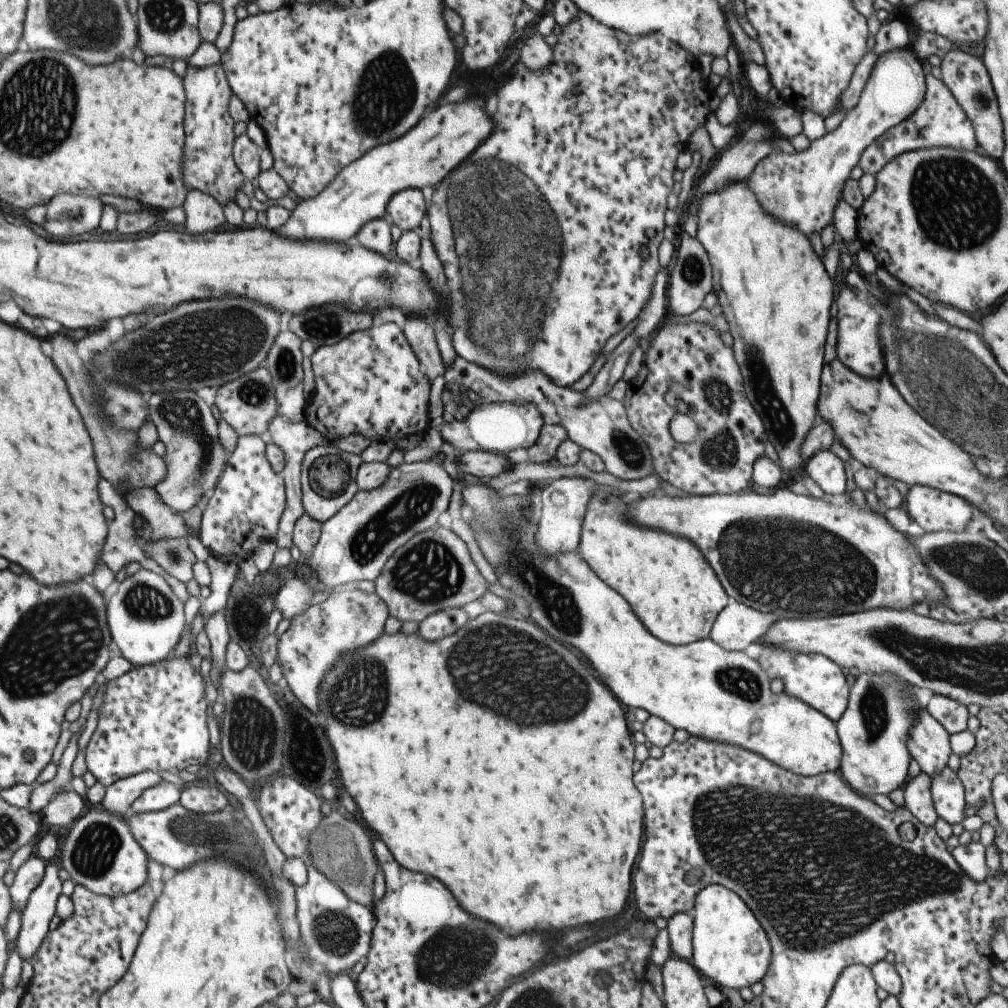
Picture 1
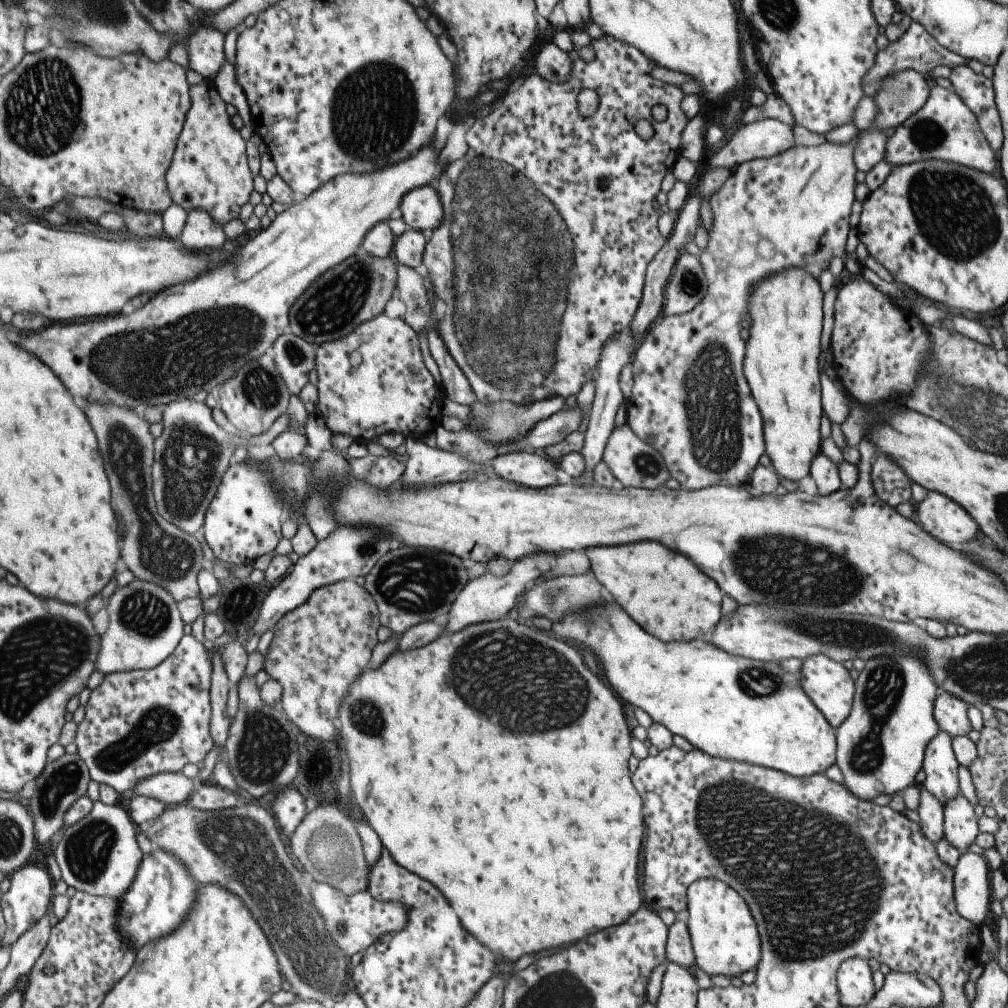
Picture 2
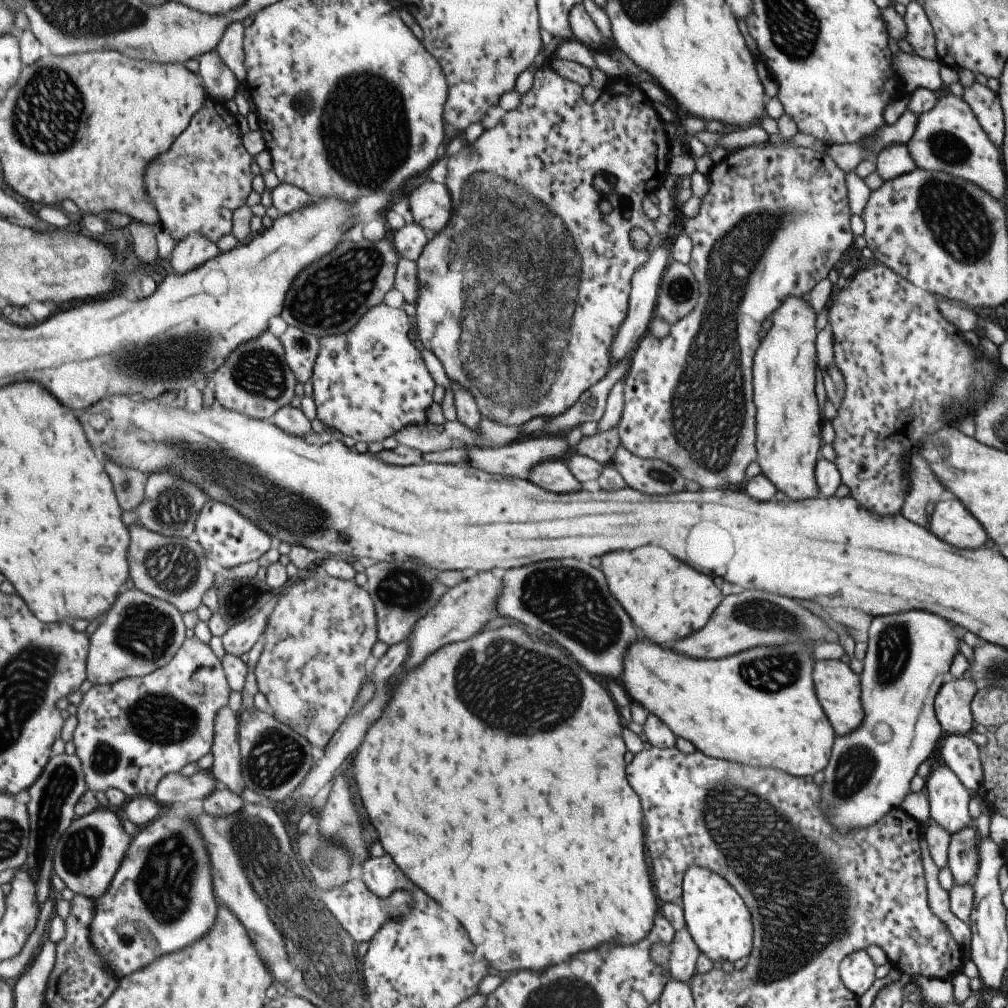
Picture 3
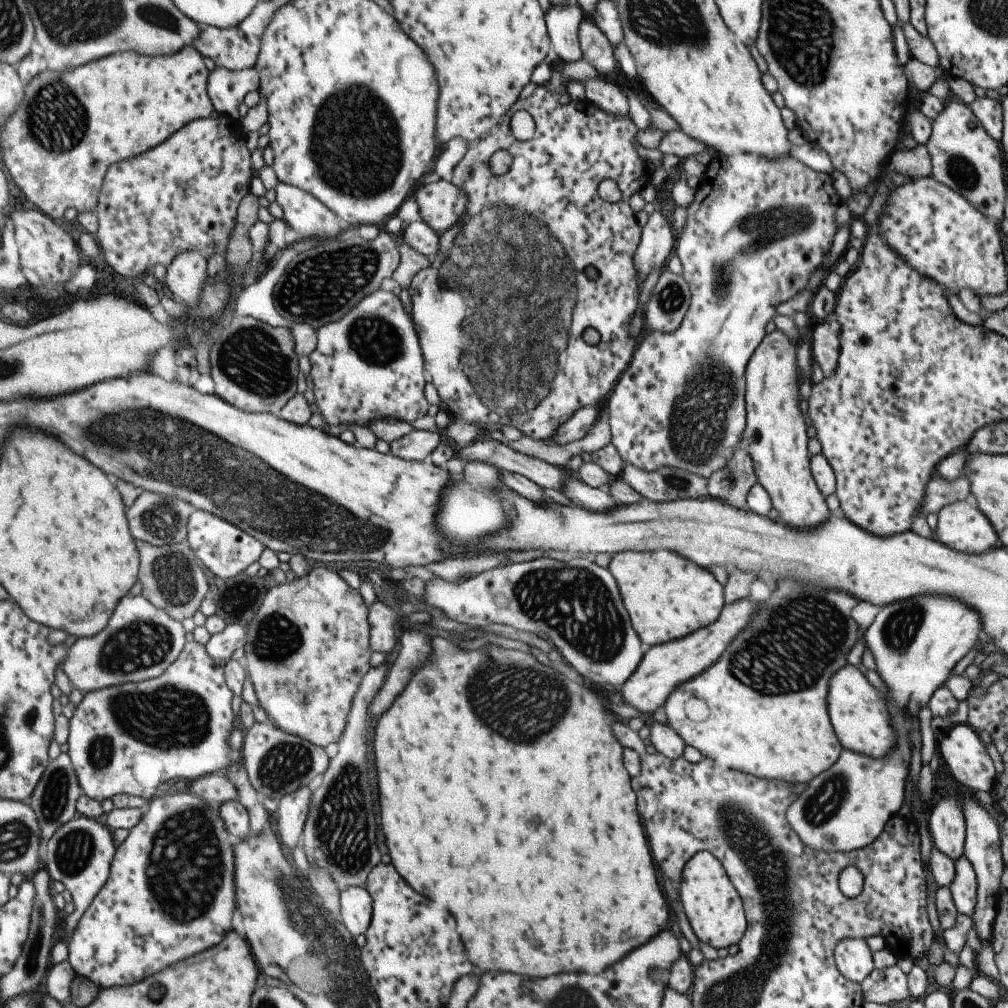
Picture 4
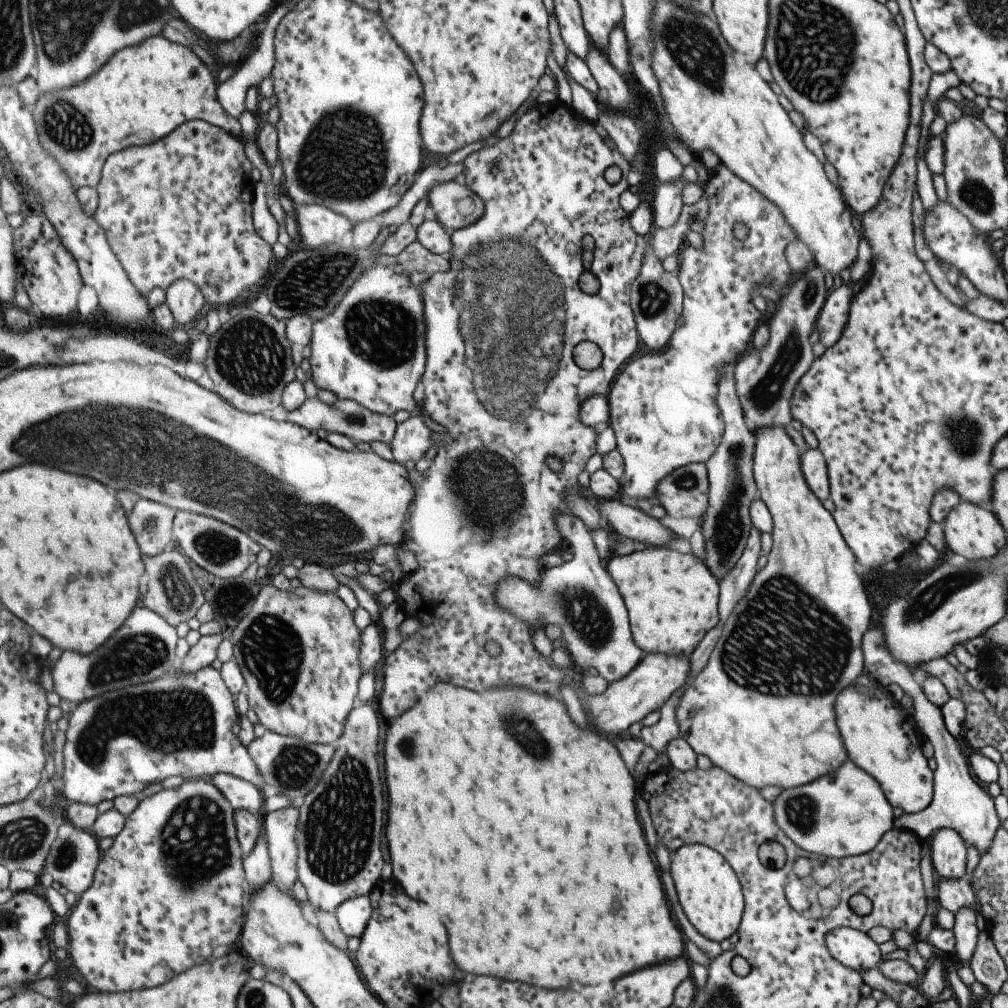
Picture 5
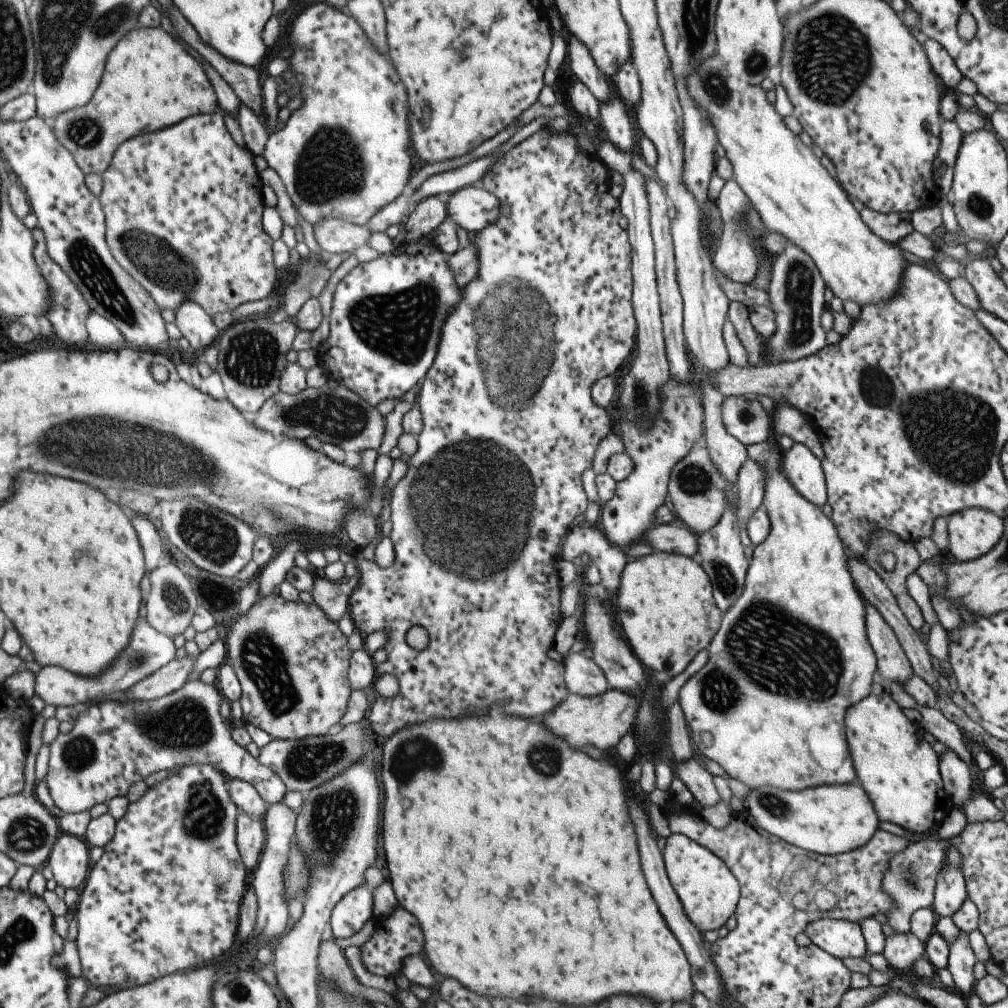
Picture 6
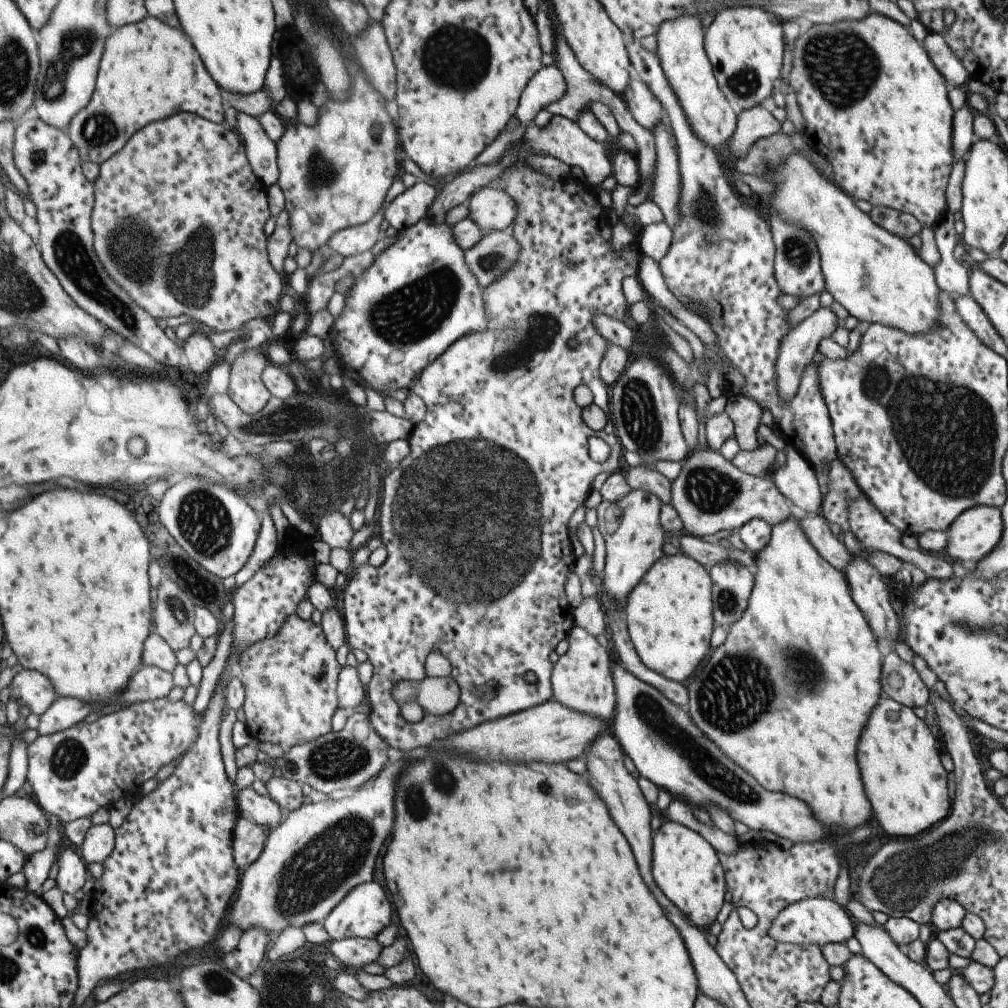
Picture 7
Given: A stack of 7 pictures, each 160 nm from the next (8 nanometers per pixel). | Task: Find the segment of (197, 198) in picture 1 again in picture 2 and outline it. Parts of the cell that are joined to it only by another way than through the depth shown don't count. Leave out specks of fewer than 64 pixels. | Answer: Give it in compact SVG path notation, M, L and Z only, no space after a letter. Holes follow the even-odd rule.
M195 207L186 212L186 221L177 239L184 249L205 250L205 248L219 248L227 236L222 225L215 222L207 211Z

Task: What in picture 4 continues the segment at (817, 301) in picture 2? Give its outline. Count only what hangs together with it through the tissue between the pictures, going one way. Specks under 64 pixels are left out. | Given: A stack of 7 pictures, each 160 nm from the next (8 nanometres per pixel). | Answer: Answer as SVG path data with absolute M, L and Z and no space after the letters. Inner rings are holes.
M778 329L766 334L761 344L755 348L747 362L745 370L745 410L747 410L747 426L745 434L742 434L745 450L752 460L752 467L759 483L769 495L772 507L779 513L779 520L788 527L808 529L818 527L821 522L826 522L830 510L825 505L824 496L819 492L815 481L812 479L809 466L809 454L807 454L807 434L805 427L808 422L803 421L805 416L799 410L799 382L795 365L795 353L797 346L791 344L789 338Z

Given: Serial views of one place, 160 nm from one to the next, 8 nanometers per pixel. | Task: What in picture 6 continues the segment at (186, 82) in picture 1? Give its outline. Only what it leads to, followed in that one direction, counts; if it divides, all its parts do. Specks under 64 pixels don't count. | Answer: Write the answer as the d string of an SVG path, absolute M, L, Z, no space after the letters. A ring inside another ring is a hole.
M215 111L193 115L167 128L137 135L135 138L123 142L114 150L110 163L100 177L102 187L97 198L104 214L104 239L107 246L115 262L151 295L159 310L160 308L174 310L182 300L191 299L209 316L215 314L219 322L239 321L241 318L236 316L235 309L239 304L261 300L275 294L277 286L274 281L276 268L272 259L272 240L263 232L261 226L264 207L261 201L262 183L253 165L253 155L245 146L239 146L231 139L221 113Z

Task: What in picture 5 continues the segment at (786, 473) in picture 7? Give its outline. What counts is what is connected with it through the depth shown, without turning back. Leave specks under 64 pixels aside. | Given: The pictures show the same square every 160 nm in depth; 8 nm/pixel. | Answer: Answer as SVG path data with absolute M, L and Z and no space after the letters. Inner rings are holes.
M808 449L799 455L799 470L807 488L819 501L829 497L827 470L817 449Z

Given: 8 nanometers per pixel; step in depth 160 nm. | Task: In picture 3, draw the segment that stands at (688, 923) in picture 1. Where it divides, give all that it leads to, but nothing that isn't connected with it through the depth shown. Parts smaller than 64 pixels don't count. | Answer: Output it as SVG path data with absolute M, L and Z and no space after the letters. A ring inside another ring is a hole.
M685 926L674 931L668 949L669 960L665 965L669 968L669 978L684 983L689 982L695 974L694 966L700 952Z

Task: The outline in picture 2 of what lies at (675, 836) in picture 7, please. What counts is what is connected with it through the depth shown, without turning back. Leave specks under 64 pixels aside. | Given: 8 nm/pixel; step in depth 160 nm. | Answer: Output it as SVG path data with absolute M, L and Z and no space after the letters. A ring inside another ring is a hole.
M712 878L694 880L685 897L694 966L709 976L739 976L753 970L760 959L760 938L745 901L730 886Z

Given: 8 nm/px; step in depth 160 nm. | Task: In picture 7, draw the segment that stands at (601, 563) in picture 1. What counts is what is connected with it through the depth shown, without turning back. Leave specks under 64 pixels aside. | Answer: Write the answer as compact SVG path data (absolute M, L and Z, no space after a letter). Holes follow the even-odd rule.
M678 552L663 555L645 571L643 580L627 593L624 602L626 629L640 661L667 680L685 684L710 652L709 638L715 626L710 597L711 581L707 568L691 557Z

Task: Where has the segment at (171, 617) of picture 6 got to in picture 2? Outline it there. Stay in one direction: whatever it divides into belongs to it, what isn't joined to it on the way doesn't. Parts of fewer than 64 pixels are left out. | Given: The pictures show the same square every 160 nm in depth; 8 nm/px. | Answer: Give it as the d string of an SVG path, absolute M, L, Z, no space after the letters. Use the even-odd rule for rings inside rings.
M87 402L85 404L85 416L91 424L93 434L97 436L97 448L103 458L103 468L109 480L111 490L111 508L125 525L125 536L119 542L120 557L127 570L133 573L135 579L152 582L162 586L178 603L185 597L197 597L198 586L196 576L199 570L207 563L198 542L193 535L179 530L170 522L163 520L156 511L151 485L151 465L154 459L154 438L147 430L147 422L143 422L135 415L133 409L124 406L99 404L99 402Z

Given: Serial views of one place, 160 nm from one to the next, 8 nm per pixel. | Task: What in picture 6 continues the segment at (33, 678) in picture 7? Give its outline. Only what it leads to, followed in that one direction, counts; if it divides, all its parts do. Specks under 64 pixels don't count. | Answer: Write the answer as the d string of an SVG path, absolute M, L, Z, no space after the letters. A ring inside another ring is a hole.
M145 617L139 618L133 627L126 647L112 661L110 667L95 676L74 675L71 671L55 665L45 665L35 673L34 694L45 704L55 707L85 705L102 697L113 696L130 689L137 681L153 674L158 668L174 658L176 646L172 639L155 630Z

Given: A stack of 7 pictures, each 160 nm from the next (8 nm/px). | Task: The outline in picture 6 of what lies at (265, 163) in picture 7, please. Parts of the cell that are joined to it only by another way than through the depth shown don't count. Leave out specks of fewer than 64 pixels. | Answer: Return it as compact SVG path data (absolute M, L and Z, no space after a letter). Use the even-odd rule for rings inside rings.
M240 101L233 117L240 126L246 149L252 155L261 153L263 145L268 137L268 132L262 125L261 118L259 118L246 104Z

